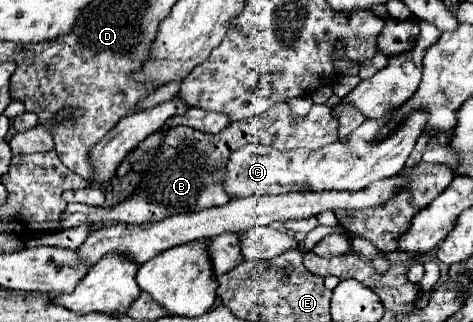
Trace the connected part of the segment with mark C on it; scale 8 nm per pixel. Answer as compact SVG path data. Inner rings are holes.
M391 110L381 120L365 120L347 142L335 142L317 150L295 148L295 150L275 150L263 144L247 144L235 150L229 156L223 186L231 198L245 196L263 196L263 194L289 194L289 192L323 192L323 190L363 190L371 182L391 178L399 174L409 158L417 138L421 136L427 114L413 112L409 118L397 126L397 132L389 134L385 140L375 140L377 130L381 130L389 122Z

